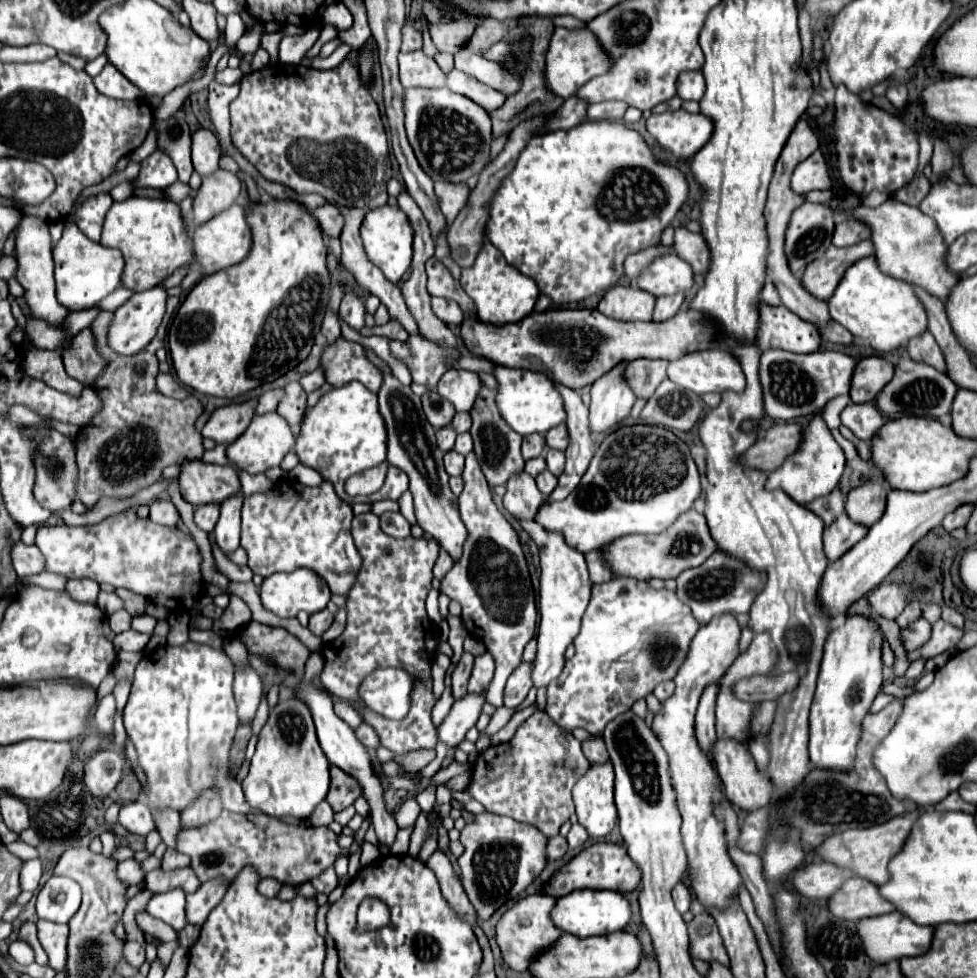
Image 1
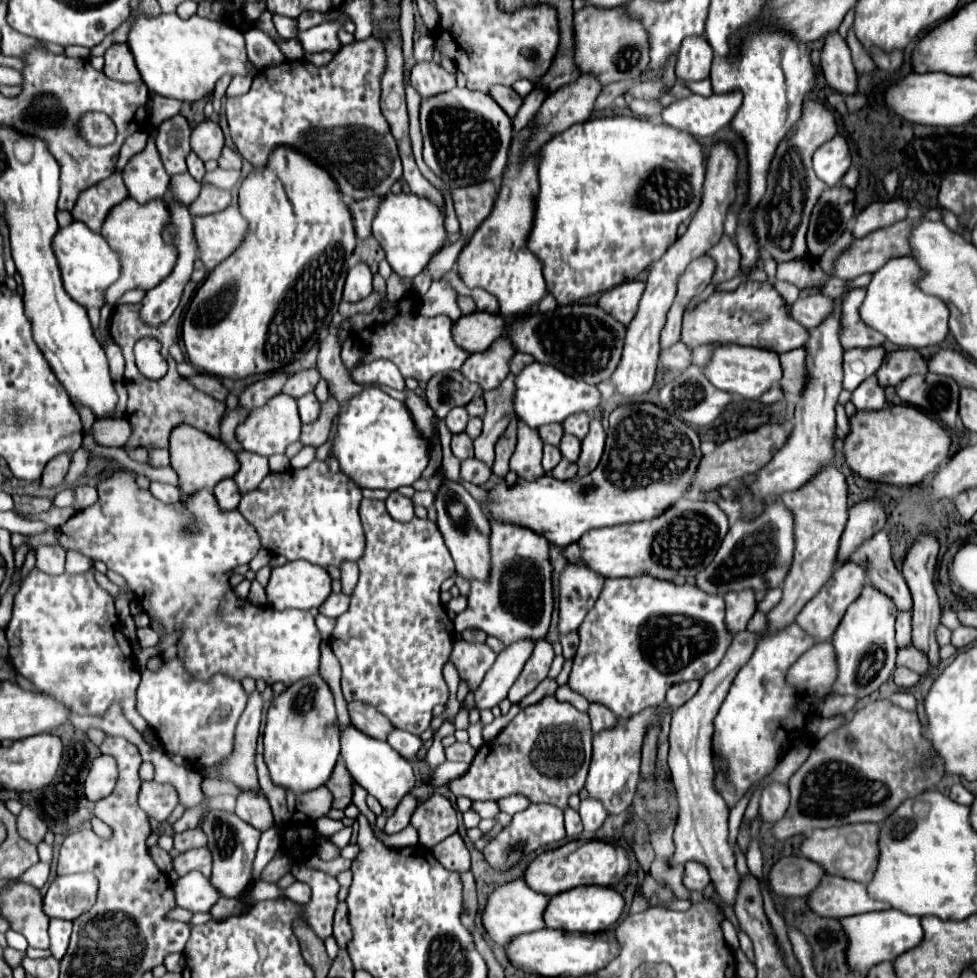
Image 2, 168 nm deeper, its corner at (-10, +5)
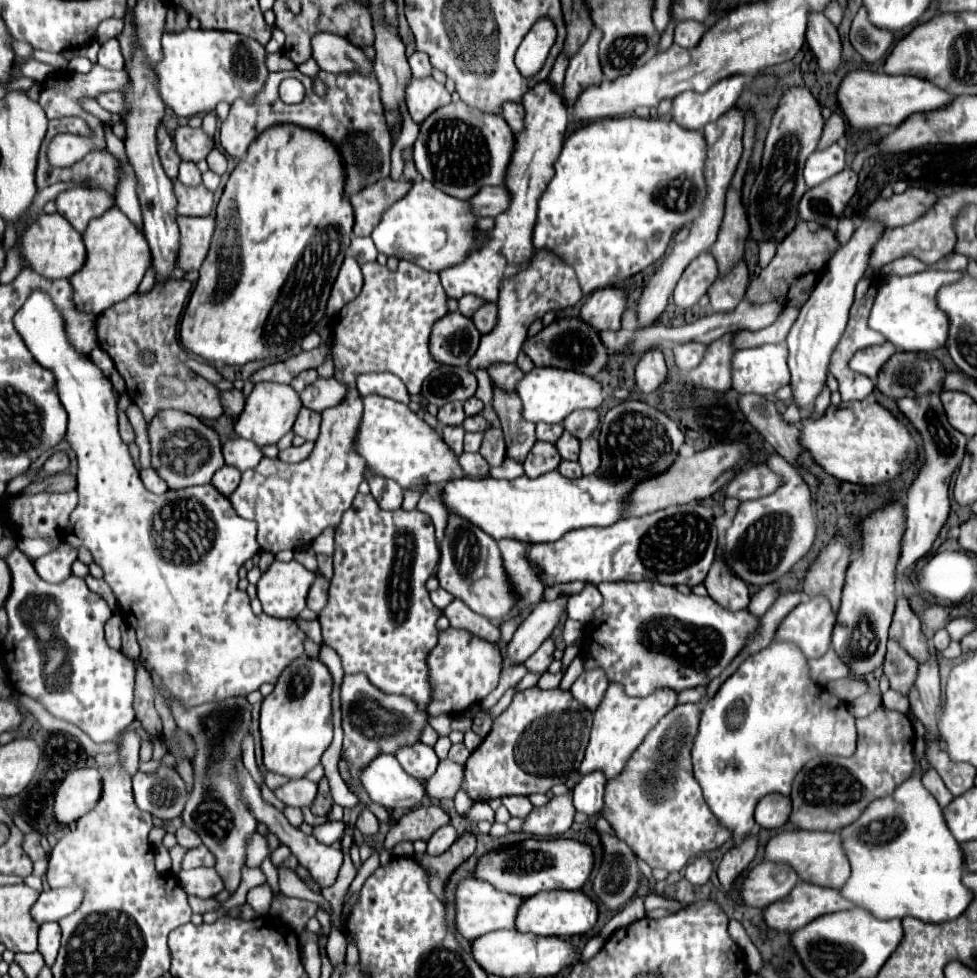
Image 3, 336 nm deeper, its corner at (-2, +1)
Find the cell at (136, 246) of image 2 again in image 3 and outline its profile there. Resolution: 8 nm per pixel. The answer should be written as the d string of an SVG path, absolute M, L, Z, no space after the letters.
M117 206L109 208L103 216L89 222L87 230L83 232L83 242L87 246L87 262L81 272L71 276L75 290L73 300L79 310L99 314L119 300L135 294L147 268L151 268L151 252L143 230L127 220L127 216L123 216Z

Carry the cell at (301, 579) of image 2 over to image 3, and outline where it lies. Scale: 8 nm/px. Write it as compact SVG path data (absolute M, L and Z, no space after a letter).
M297 560L273 562L257 582L263 612L277 618L297 618L313 582L315 572L309 572Z

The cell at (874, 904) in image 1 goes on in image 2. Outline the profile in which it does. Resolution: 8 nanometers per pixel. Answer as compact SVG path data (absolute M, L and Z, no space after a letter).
M825 874L819 886L807 896L807 904L817 916L825 918L845 918L871 910L891 908L889 904L867 896L867 886L829 874Z

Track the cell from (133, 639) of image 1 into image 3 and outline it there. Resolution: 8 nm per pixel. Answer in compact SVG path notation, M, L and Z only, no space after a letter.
M131 626L123 628L123 646L121 646L121 652L127 654L129 658L137 658L139 656L139 642L135 638L135 628L131 628Z

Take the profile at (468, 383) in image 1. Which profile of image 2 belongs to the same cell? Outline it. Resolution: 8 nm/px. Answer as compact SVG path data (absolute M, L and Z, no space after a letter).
M501 336L491 344L487 352L469 354L461 372L467 376L467 380L477 382L481 390L497 388L509 374L509 362L513 354L515 354L515 348L511 340L507 336Z

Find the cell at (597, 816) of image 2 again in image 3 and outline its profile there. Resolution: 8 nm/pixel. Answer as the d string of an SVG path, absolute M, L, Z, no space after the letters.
M591 772L581 778L573 790L573 806L585 816L595 816L603 810L605 796L605 776L601 772Z

